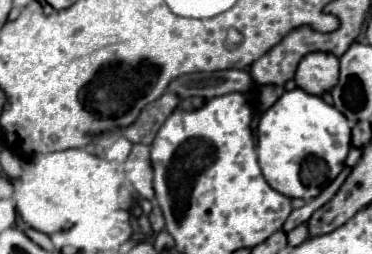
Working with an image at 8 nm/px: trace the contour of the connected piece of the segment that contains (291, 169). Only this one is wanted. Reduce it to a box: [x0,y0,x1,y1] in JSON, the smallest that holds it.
[258,88,350,198]

